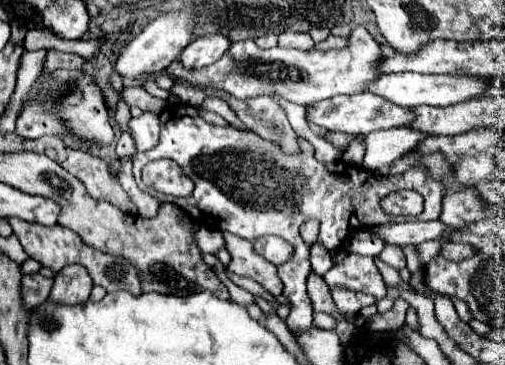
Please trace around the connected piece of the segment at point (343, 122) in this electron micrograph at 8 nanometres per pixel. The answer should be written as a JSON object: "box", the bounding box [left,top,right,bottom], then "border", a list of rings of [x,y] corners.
{"box":[307,92,415,134],"border":[[[371,92],[351,94],[351,96],[333,96],[329,100],[321,100],[307,108],[307,118],[331,132],[347,132],[347,134],[369,134],[377,130],[389,130],[399,126],[409,126],[415,120],[415,114],[409,108],[397,106],[381,96]]]}

